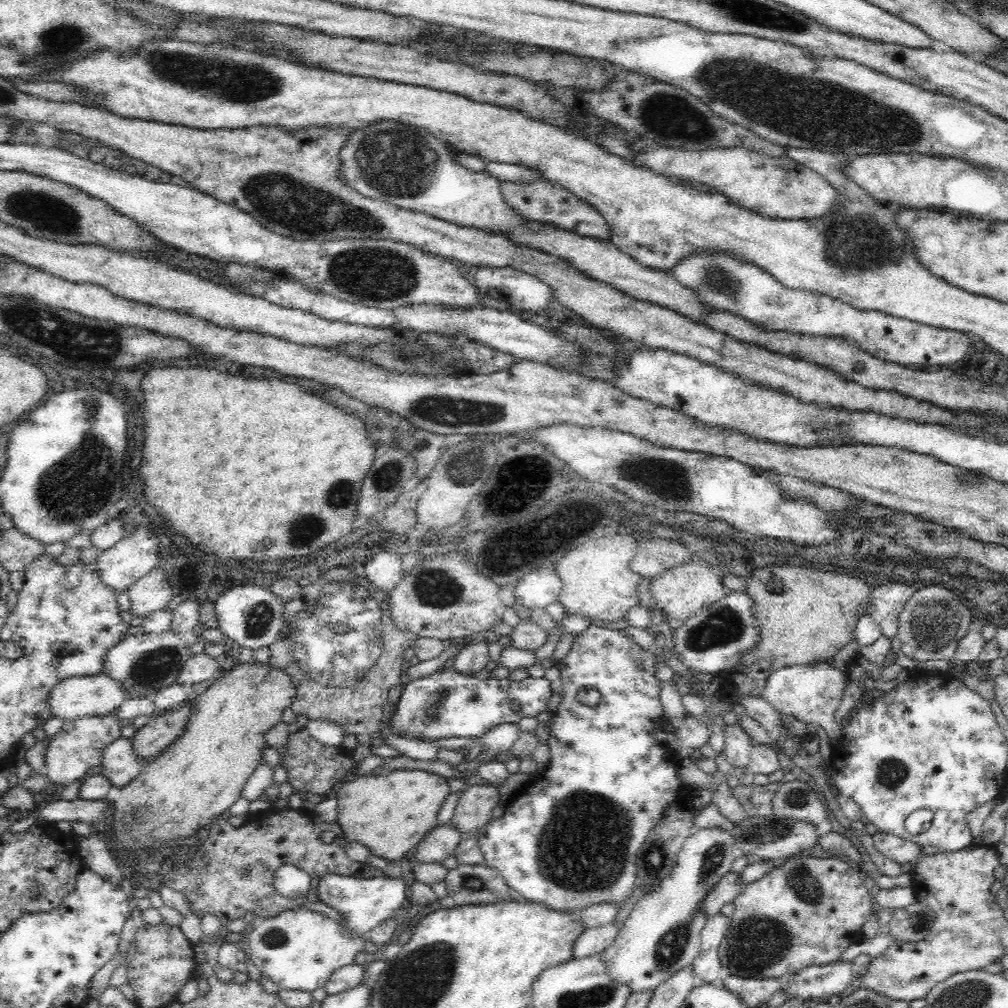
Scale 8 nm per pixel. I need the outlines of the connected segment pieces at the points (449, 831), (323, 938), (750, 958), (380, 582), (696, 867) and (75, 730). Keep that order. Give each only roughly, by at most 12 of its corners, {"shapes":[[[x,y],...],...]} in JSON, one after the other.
{"shapes":[[[438,824],[413,846],[421,863],[440,863],[462,838]],[[299,908],[255,922],[246,952],[310,993],[366,940]],[[789,857],[733,901],[743,979],[840,962],[872,898],[850,862]],[[378,552],[366,578],[386,594],[404,577],[402,555]],[[728,831],[690,835],[602,952],[654,990],[699,954],[701,901],[730,873]],[[112,715],[64,721],[46,744],[47,777],[67,786],[120,738]]]}

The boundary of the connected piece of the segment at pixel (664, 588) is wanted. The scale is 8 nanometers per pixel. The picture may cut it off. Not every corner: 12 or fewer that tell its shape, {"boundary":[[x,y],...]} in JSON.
{"boundary":[[703,563],[651,579],[664,620],[688,620],[728,591]]}

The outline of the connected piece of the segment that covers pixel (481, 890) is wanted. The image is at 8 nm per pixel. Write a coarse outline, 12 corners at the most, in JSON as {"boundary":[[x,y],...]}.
{"boundary":[[458,865],[444,882],[457,906],[515,901],[500,872]]}

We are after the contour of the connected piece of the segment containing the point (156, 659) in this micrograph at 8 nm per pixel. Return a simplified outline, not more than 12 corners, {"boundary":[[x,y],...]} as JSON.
{"boundary":[[170,631],[126,635],[102,673],[127,699],[176,683],[188,640]]}

